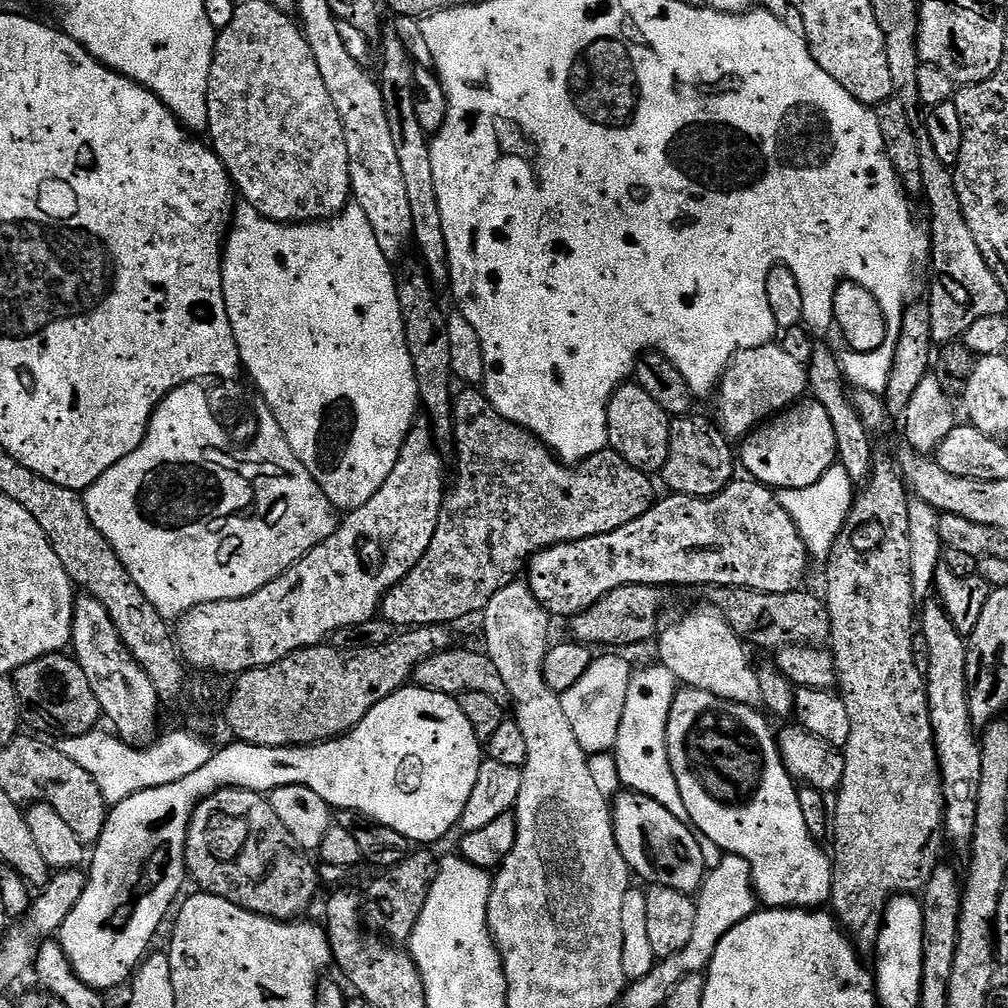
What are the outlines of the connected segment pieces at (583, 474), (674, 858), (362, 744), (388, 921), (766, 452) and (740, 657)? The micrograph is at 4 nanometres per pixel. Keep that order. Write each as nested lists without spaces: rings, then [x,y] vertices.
[[[472,386],[465,387],[460,391],[455,393],[452,402],[452,438],[454,449],[456,448],[456,472],[460,477],[457,478],[456,485],[453,488],[451,485],[450,491],[445,495],[444,505],[438,518],[438,530],[434,530],[434,538],[430,542],[426,554],[422,554],[422,558],[416,563],[414,570],[410,570],[410,574],[406,574],[406,578],[402,578],[400,584],[395,584],[382,601],[382,616],[385,616],[390,623],[397,624],[397,629],[400,630],[424,628],[428,624],[452,626],[455,625],[455,620],[464,620],[467,616],[474,615],[475,612],[476,615],[483,613],[484,607],[493,603],[499,597],[496,595],[519,572],[521,575],[526,562],[531,560],[537,552],[542,551],[543,548],[574,542],[582,538],[590,538],[598,534],[610,534],[610,530],[618,530],[622,526],[626,526],[626,522],[634,522],[638,518],[642,518],[642,514],[649,512],[658,499],[656,488],[652,485],[653,477],[649,473],[630,466],[630,462],[626,462],[626,458],[622,458],[617,452],[605,450],[581,460],[575,466],[561,462],[556,453],[547,444],[541,442],[533,432],[527,432],[525,428],[519,428],[514,422],[502,418],[502,414],[498,414],[498,410],[494,410],[494,406],[489,402],[483,391]]]
[[[620,790],[610,807],[618,850],[635,875],[637,872],[656,884],[679,892],[699,893],[706,875],[704,852],[700,849],[697,833],[685,821],[674,818],[674,814],[670,814],[666,806],[654,802],[654,798],[631,790]]]
[[[405,686],[394,694],[390,694],[390,698],[378,702],[378,706],[374,706],[374,710],[370,710],[370,714],[366,714],[366,718],[362,718],[362,722],[358,722],[356,728],[351,728],[350,731],[342,736],[337,736],[334,740],[324,740],[320,744],[305,744],[299,748],[263,748],[253,744],[231,743],[226,745],[225,748],[217,747],[213,751],[210,762],[206,762],[206,766],[200,767],[195,774],[182,778],[182,782],[170,782],[170,786],[158,786],[154,790],[142,790],[122,802],[111,805],[102,834],[96,840],[90,852],[92,869],[87,869],[86,872],[88,884],[84,887],[82,898],[78,898],[74,910],[70,910],[66,922],[60,927],[58,933],[58,939],[61,946],[64,947],[66,958],[70,958],[70,962],[83,984],[89,984],[91,988],[97,990],[109,990],[108,988],[116,988],[119,984],[127,985],[140,961],[149,955],[150,949],[153,947],[153,945],[151,946],[152,939],[155,938],[160,923],[167,918],[168,911],[170,911],[169,916],[173,911],[174,905],[177,903],[176,895],[179,894],[184,880],[186,881],[184,850],[192,816],[195,814],[197,806],[206,798],[214,795],[215,792],[221,792],[223,788],[244,788],[247,792],[270,794],[275,788],[281,788],[282,786],[306,786],[310,790],[314,790],[314,794],[318,794],[318,798],[326,801],[328,807],[333,810],[358,812],[361,816],[371,818],[375,824],[390,826],[390,830],[398,830],[398,834],[402,834],[409,842],[416,843],[417,840],[420,843],[417,845],[432,846],[435,840],[442,839],[452,827],[455,829],[459,825],[462,814],[466,810],[466,802],[470,802],[474,782],[478,782],[478,774],[482,763],[482,741],[474,734],[474,726],[470,726],[470,718],[466,718],[466,714],[462,714],[459,699],[441,692],[415,686]]]
[[[432,850],[416,851],[407,856],[401,864],[395,864],[394,867],[381,871],[377,875],[380,877],[369,886],[368,893],[363,893],[362,896],[362,916],[367,927],[373,933],[392,942],[404,942],[411,936],[422,914],[422,906],[426,906],[430,886],[440,872],[438,856],[435,856]]]
[[[811,398],[801,399],[790,408],[771,417],[767,422],[759,425],[755,430],[743,437],[741,448],[738,448],[738,460],[749,477],[766,484],[773,490],[786,488],[805,488],[814,486],[832,464],[837,463],[836,439],[834,438],[834,425],[830,423],[830,414],[826,414],[826,406]]]
[[[711,603],[704,604],[666,628],[658,636],[659,663],[669,668],[681,685],[706,690],[718,698],[739,704],[760,704],[760,677],[748,661],[749,649],[716,607]]]

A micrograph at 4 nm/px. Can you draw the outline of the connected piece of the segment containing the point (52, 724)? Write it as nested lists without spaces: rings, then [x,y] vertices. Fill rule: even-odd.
[[[71,655],[40,656],[34,662],[26,662],[17,668],[10,679],[16,686],[23,723],[27,727],[29,724],[33,733],[49,732],[55,738],[81,736],[93,731],[99,725],[96,723],[101,723],[98,698],[94,698],[94,689],[90,687],[86,674],[82,674],[82,666],[78,666]]]

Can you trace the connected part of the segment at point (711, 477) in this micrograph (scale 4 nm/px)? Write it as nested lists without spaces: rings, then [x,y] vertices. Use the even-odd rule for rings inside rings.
[[[677,416],[670,426],[670,450],[662,469],[664,484],[669,493],[677,496],[716,496],[732,483],[738,472],[729,437],[704,416]],[[737,468],[737,472],[736,472]],[[736,472],[736,473],[735,473]]]

